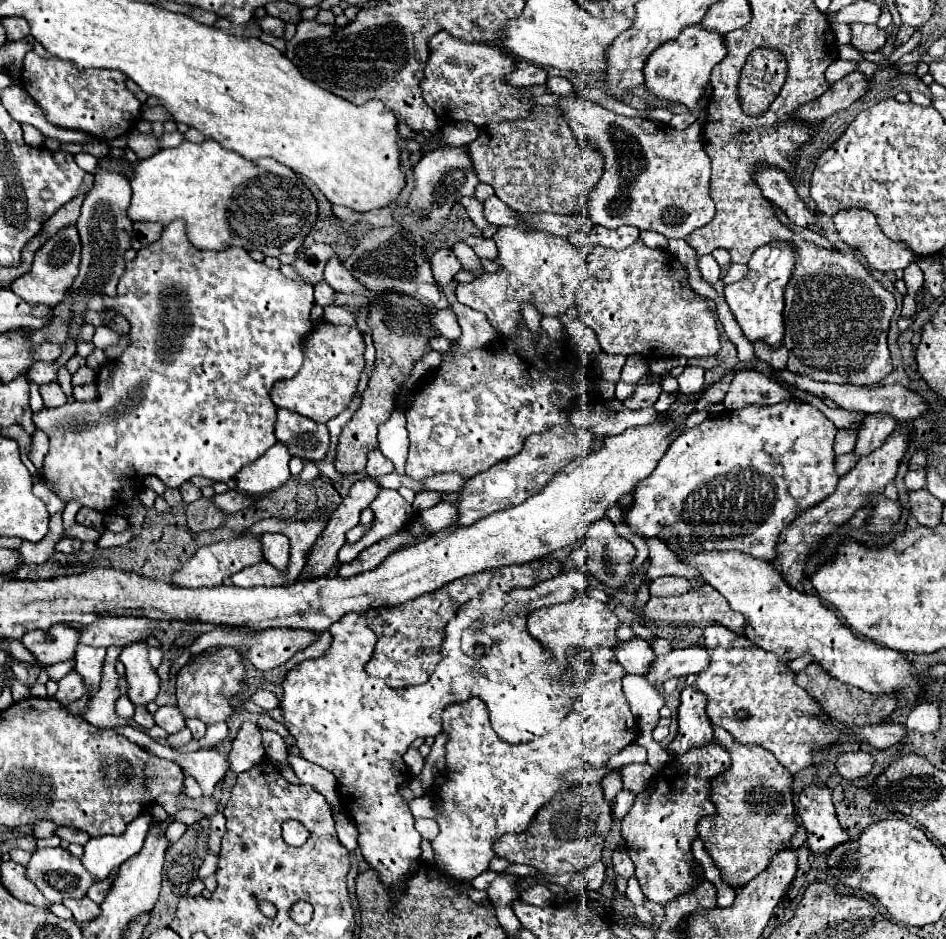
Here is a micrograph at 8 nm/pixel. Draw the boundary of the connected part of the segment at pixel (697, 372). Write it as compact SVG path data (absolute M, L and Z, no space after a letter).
M686 365L686 369L678 375L678 383L680 383L682 395L686 395L686 397L698 395L702 391L702 385L704 385L704 369Z

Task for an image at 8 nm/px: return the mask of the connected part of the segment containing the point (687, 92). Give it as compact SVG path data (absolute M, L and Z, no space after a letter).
M700 23L690 25L690 27L682 29L682 33L676 41L668 41L668 45L662 45L660 49L656 49L648 57L648 61L642 69L646 89L654 97L662 99L668 105L674 105L674 103L688 105L690 111L696 115L698 113L698 101L702 99L704 89L710 81L710 71L724 57L726 57L726 47L724 47L722 35L706 31Z

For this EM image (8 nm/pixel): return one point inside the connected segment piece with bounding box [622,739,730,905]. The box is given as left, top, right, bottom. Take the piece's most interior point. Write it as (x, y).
(658, 831)

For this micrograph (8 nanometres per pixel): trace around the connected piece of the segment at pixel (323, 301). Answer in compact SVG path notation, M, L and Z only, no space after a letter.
M320 283L320 285L314 287L314 299L316 299L316 303L322 305L322 307L332 305L334 295L336 295L336 291L334 291L330 285L326 285L326 283Z

